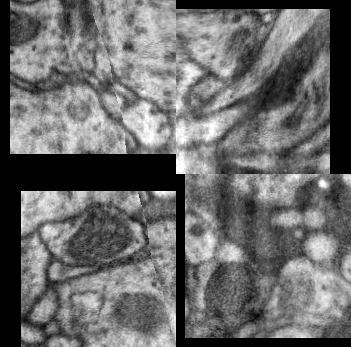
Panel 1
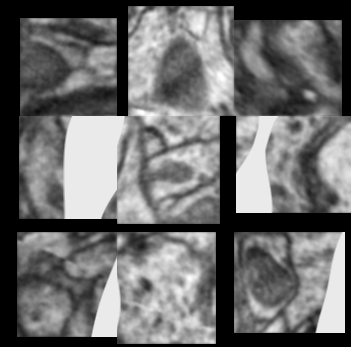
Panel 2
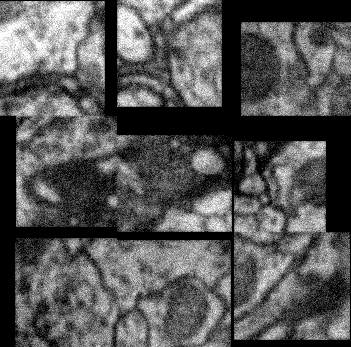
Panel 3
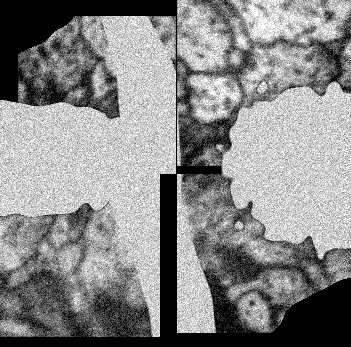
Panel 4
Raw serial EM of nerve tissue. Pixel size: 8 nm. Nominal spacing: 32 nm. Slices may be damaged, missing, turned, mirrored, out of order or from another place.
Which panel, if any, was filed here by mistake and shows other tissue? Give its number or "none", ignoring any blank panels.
none

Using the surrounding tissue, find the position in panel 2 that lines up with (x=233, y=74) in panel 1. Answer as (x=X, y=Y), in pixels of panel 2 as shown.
(x=148, y=166)

